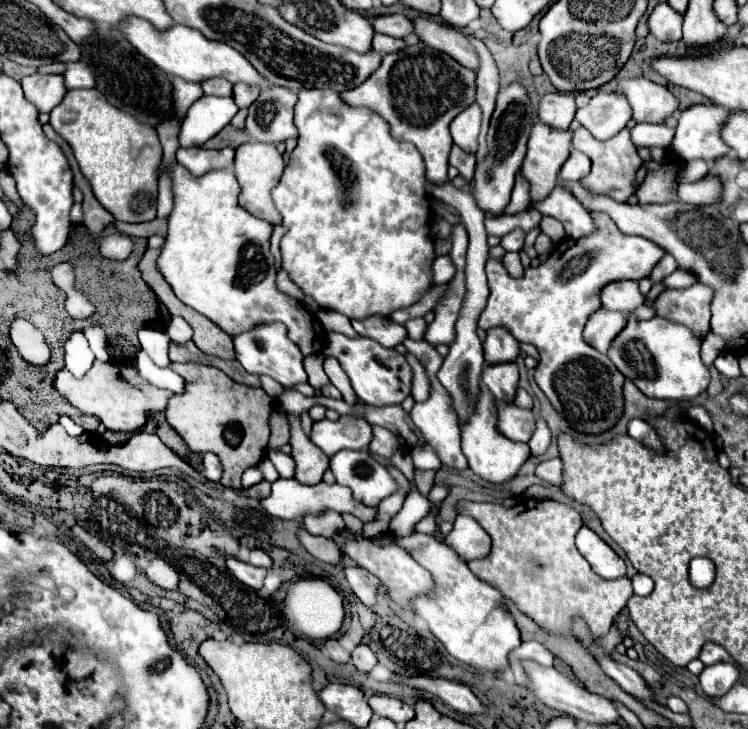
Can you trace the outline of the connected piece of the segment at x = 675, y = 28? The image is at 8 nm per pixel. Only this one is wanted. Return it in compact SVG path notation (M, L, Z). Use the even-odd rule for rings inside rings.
M662 2L654 8L654 12L648 18L650 34L654 34L662 42L680 40L682 38L682 20L684 16L676 12L668 2Z

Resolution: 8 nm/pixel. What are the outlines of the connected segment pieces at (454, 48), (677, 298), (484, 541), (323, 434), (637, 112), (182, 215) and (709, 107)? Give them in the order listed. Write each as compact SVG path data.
M424 16L414 18L412 24L414 24L414 34L418 34L418 38L424 44L428 44L440 52L448 52L456 62L464 64L466 68L478 70L478 66L480 66L478 56L462 32L458 32L456 28L452 28L448 24L440 24L440 22L424 18Z
M700 282L686 289L666 289L654 302L658 316L688 326L698 338L708 332L710 300L714 290Z
M458 516L454 520L454 528L446 536L446 544L454 548L454 552L466 562L474 558L484 558L490 552L490 536L476 520L468 516Z
M342 415L336 422L314 422L310 438L326 456L334 456L342 448L366 448L372 442L372 426L364 418Z
M648 78L620 80L614 94L626 96L632 108L632 118L636 122L662 124L664 118L678 110L678 100L674 98L674 94Z
M178 164L172 178L174 210L168 218L168 236L158 258L158 268L176 296L230 336L262 324L282 322L288 328L288 338L304 356L320 354L326 346L326 332L304 304L276 288L274 256L270 254L272 224L252 216L238 204L240 184L236 176L230 170L192 176Z
M694 104L686 108L678 118L670 148L684 160L716 160L728 154L728 146L720 138L720 128L728 114L718 104Z

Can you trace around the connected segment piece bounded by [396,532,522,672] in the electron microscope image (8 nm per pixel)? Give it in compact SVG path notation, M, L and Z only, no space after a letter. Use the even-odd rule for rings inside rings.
M415 532L396 542L404 546L414 560L434 576L436 588L432 602L428 602L428 596L418 596L414 600L414 614L428 622L432 634L444 644L444 648L456 660L484 672L500 672L508 668L508 656L522 644L522 638L506 606L504 594L492 584L478 580L466 562L460 562L460 558L444 542L438 542L432 535Z

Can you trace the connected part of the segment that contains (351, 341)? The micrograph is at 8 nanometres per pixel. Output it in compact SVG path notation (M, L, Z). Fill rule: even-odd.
M338 332L328 334L328 346L326 352L328 356L336 356L344 368L344 372L350 376L352 388L362 398L360 402L368 406L392 406L392 404L402 404L402 400L410 394L412 386L412 370L402 354L398 354L392 348L384 348L376 340L370 338L348 338Z

